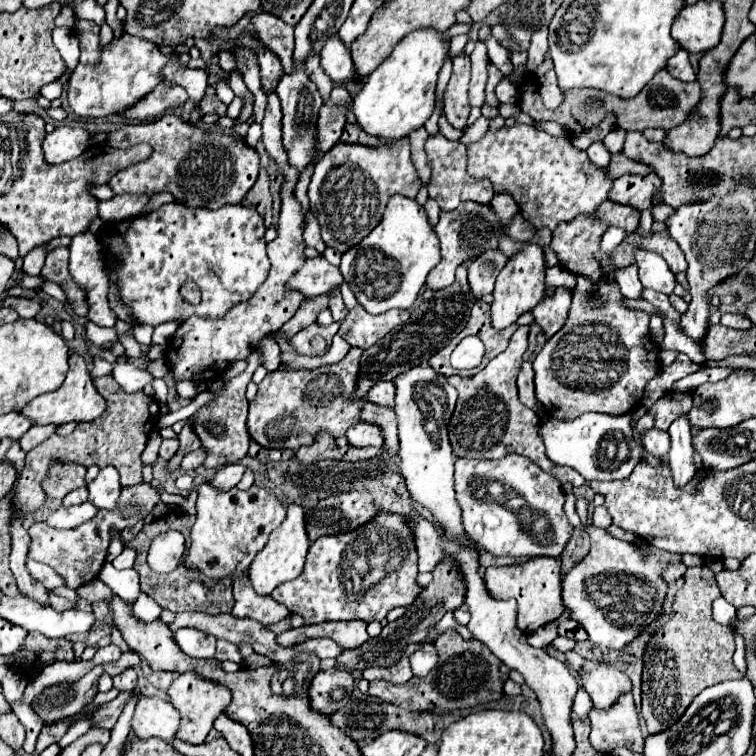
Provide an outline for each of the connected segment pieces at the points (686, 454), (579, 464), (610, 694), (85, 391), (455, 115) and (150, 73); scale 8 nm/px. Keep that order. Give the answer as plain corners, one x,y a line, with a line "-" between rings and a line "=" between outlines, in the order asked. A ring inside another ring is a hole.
680,415
668,429
672,435
672,451
668,453
668,465
672,469
672,479
676,481
676,487
684,487
696,473
694,461
692,461
692,435
688,425
688,415
=
584,413
574,421
548,419
542,425
542,437
546,445
546,455
556,465
568,465
576,469
586,481
612,481
626,479
638,461
644,459
642,447
634,441
632,431
628,431
628,413
624,417
608,417
600,413
=
568,651
566,661
572,669
578,671
582,687
592,697
596,709
608,709
608,705
616,703
616,697
620,697
620,693
632,691
632,681
628,675
612,665
592,663
580,657
576,651
=
72,353
70,355
70,371
68,371
66,381
62,383
62,387
52,391
52,393
46,393
46,395
40,395
40,397
32,399
22,409
22,413
26,417
30,417
34,421
34,425
48,425
48,423
62,425
62,423
68,423
68,421
92,421
92,419
98,419
104,413
104,409
106,409
106,399
98,393
98,389
94,385
94,379
90,377
90,371
86,369
84,357
=
460,53
454,57
454,71
444,91
444,113
452,127
464,129
470,105
468,105
468,81
470,81
470,57
=
76,21
74,35
80,41
80,63
68,81
68,105
78,117
108,117
118,115
136,105
158,83
162,83
164,65
176,57
180,65
188,65
188,53
164,55
152,41
122,35
108,45
100,43
100,27
94,21

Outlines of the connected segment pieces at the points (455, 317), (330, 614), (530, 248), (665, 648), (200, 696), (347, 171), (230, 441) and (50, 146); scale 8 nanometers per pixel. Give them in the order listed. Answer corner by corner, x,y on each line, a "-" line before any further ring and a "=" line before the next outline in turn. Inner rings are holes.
458,267
456,271
456,281
434,293
432,301
424,301
420,307
412,311
412,317
400,325
400,329
390,331
386,337
382,337
380,343
368,347
362,353
360,359
360,393
368,393
368,389
376,381
390,381
396,379
400,373
408,371
410,367
424,365
428,367
428,359
444,349
454,335
458,335
468,321
468,313
472,305
476,303
468,281
466,281
466,267
=
380,511
360,529
316,539
306,555
302,575
278,585
272,597
286,605
288,611
302,615
308,625
350,619
382,621
390,609
412,605
420,595
416,561
412,527
404,521
404,515
=
526,243
514,257
508,259
508,265
500,271
494,289
492,303
492,325
496,329
504,329
514,323
524,311
536,307
536,303
544,297
544,251
536,243
=
704,565
690,567
684,579
684,587
674,599
674,615
670,617
668,625
664,625
648,643
644,655
642,715
644,719
650,719
650,729
656,729
656,733
660,729
668,729
702,689
728,679
744,677
732,663
732,627
718,625
712,619
712,601
722,597
714,573
=
182,673
168,689
168,697
170,697
170,703
180,711
182,715
182,723
180,723
180,729
176,733
178,739
182,741
188,741
188,743
204,743
208,731
212,729
216,717
230,705
230,693
228,693
228,687
216,683
216,681
208,681
204,677
200,677
198,673
=
408,137
380,147
344,145
338,141
320,159
320,163
316,163
308,197
310,209
318,215
324,243
344,253
358,245
380,223
390,195
400,193
406,197
416,197
418,189
420,177
410,159
=
254,351
248,357
248,367
246,367
244,373
236,375
230,381
218,379
214,383
208,383
210,391
218,391
220,387
224,387
224,391
212,403
208,403
202,409
198,409
196,417
194,417
194,431
198,433
202,445
208,451
208,457
204,461
206,469
220,469
220,467
224,467
228,463
236,463
236,461
240,461
248,453
248,441
250,441
250,437
248,437
248,427
246,427
246,417
248,417
246,385
250,383
252,373
260,365
262,365
262,351
=
60,125
52,133
46,135
42,143
44,159
52,165
70,161
78,155
82,155
90,147
90,133
80,127

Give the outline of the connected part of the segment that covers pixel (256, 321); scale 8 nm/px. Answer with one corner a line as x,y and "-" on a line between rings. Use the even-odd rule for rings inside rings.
268,95
264,121
262,121
262,145
266,153
274,159
278,171
284,175
282,185
282,209
280,209
280,221
278,221
278,237
268,243
268,257
272,261
272,269
268,279
258,287
258,291
252,295
250,301
244,301
240,305
234,305
224,319
202,319
202,317
190,317
188,321
180,323
176,333
172,335
170,345
170,371
174,375
174,381
212,381
216,377
222,377
222,373
238,359
246,359
260,343
260,339
274,335
300,307
304,301
302,293
290,291
288,281
292,279
292,273
300,271
300,265
308,259
304,255
306,243
302,237
304,231
304,213
302,205
296,199
296,183
300,171
292,165
288,165
288,153
282,145
282,109
278,95
-
180,341
180,343
178,343
-
176,345
176,347
174,347

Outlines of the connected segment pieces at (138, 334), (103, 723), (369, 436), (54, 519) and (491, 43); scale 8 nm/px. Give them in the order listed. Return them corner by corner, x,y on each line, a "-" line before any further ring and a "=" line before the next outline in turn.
136,325
133,327
133,335
141,345
150,346
153,330
150,325
=
130,691
130,693
120,693
114,701
102,705
102,707
94,713
94,725
104,727
104,729
112,729
114,723
118,721
118,717
120,717
124,705
126,705
132,697
134,697
134,691
=
358,421
356,425
352,425
352,429
346,431
346,437
348,437
348,443
354,445
354,447
382,447
384,443
384,437
380,437
380,429
376,429
376,425
372,423
364,423
364,421
=
84,501
80,505
74,507
60,507
58,511
48,515
48,525
52,527
60,527
60,529
72,529
76,525
82,525
84,521
90,521
92,517
96,517
98,509
96,505
92,505
92,501
=
492,35
485,41
485,45
487,46
490,61
504,75
509,75
513,71
514,66
510,62
508,51

